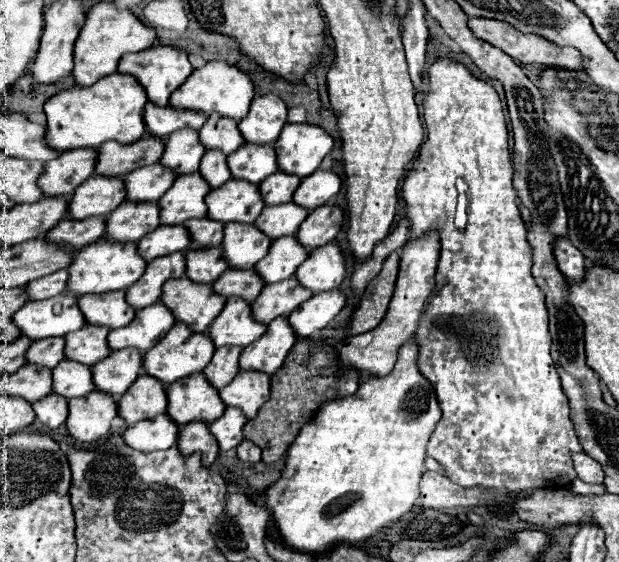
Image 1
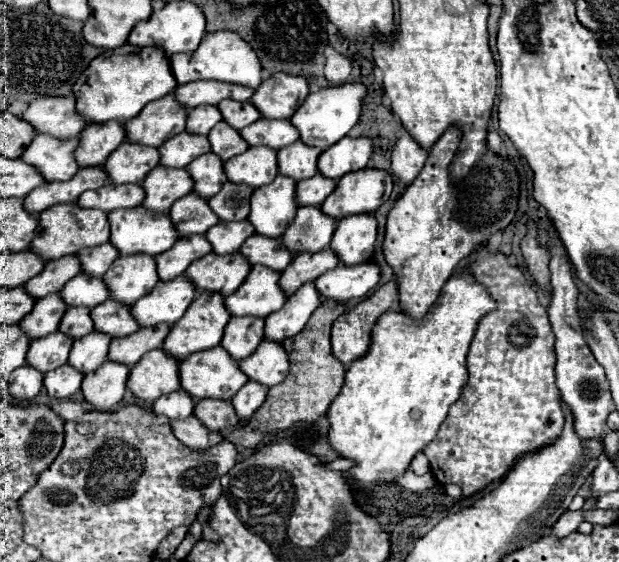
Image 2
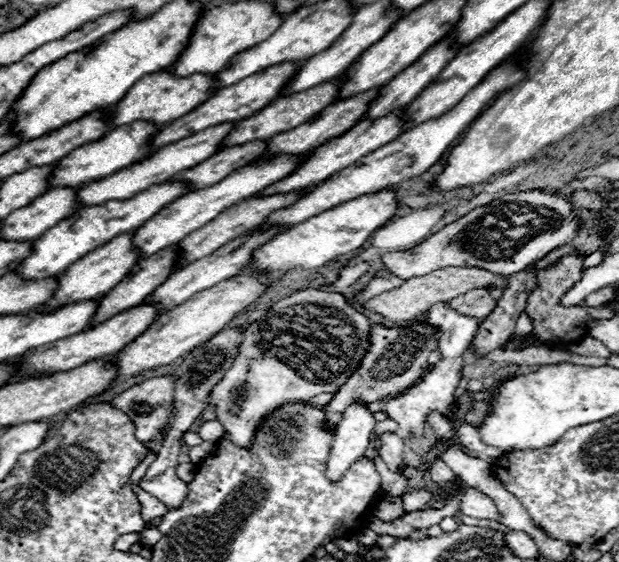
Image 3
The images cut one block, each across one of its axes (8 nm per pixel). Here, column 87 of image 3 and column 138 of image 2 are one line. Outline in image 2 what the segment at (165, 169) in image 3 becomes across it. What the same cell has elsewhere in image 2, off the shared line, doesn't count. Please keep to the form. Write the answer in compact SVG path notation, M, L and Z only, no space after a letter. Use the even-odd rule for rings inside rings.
M106 184L100 190L88 190L88 194L82 194L78 198L80 208L94 208L102 212L112 212L112 210L126 210L126 208L136 208L144 200L144 190L142 186L112 186Z

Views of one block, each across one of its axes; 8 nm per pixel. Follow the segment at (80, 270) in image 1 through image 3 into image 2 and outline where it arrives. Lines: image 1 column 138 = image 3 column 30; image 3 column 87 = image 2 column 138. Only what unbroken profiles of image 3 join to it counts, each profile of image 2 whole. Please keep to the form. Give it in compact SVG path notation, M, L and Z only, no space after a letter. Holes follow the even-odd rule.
M138 206L136 210L114 210L112 214L108 214L108 222L110 222L110 242L116 246L120 256L128 256L128 254L148 254L148 256L158 256L166 250L170 250L176 240L178 234L168 218L168 214L156 214L150 210L144 210L142 206Z

